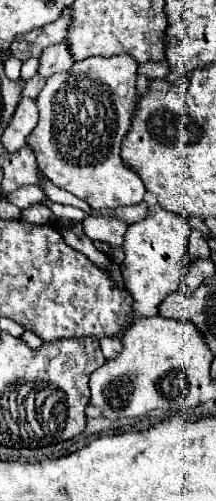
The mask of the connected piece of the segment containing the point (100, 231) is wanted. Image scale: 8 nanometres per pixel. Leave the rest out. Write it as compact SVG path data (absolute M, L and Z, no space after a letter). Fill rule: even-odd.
M87 216L83 220L83 232L91 240L103 240L103 242L117 244L117 240L121 240L121 234L125 232L125 224L119 218Z

